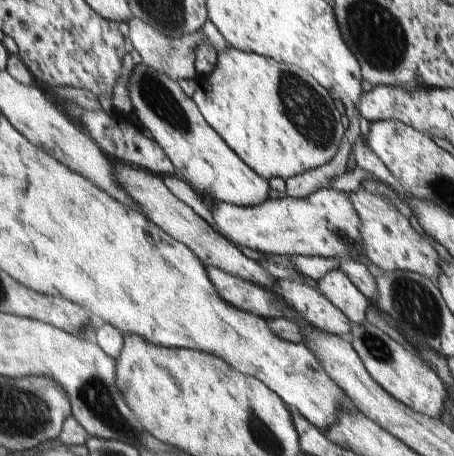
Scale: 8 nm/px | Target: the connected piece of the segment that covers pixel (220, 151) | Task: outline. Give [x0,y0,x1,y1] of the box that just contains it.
[129,64,269,208]

